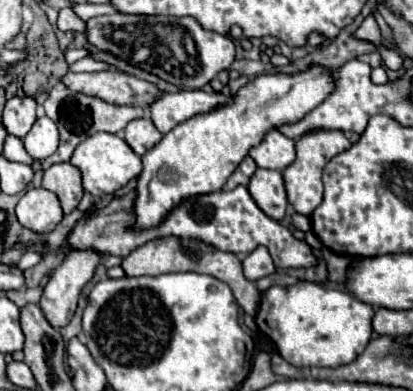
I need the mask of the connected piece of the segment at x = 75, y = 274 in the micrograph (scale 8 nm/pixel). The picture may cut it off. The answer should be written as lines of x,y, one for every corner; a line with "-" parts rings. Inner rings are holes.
87,248
87,250
71,250
71,252
65,254
61,266
51,272
49,282
43,288
43,296
41,296
41,302
39,302
39,306
41,306
43,314
47,316
47,320
51,322
51,326
61,328
61,326
65,326
73,318
79,294
81,294
83,286
93,278
95,268
99,266
99,262
103,260
103,256
105,254
101,254
97,250
91,250
91,248

